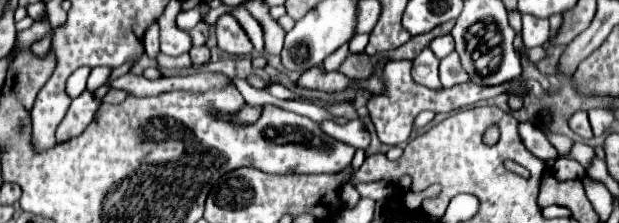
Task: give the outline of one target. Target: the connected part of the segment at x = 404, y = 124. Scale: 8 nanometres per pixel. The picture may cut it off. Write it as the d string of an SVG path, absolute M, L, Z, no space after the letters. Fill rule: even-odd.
M392 61L386 65L384 69L384 79L386 79L386 91L382 95L374 95L368 101L368 111L372 117L372 123L378 131L378 137L382 143L386 145L398 145L404 143L410 137L412 131L412 121L420 111L434 111L434 113L450 113L450 111L458 111L466 105L474 105L476 101L486 101L486 99L494 99L498 95L506 95L512 91L512 81L510 83L502 83L498 87L478 87L478 83L468 81L468 83L460 83L454 85L450 89L438 89L438 91L430 91L428 87L422 87L418 83L414 83L412 75L410 75L410 67L408 61Z

